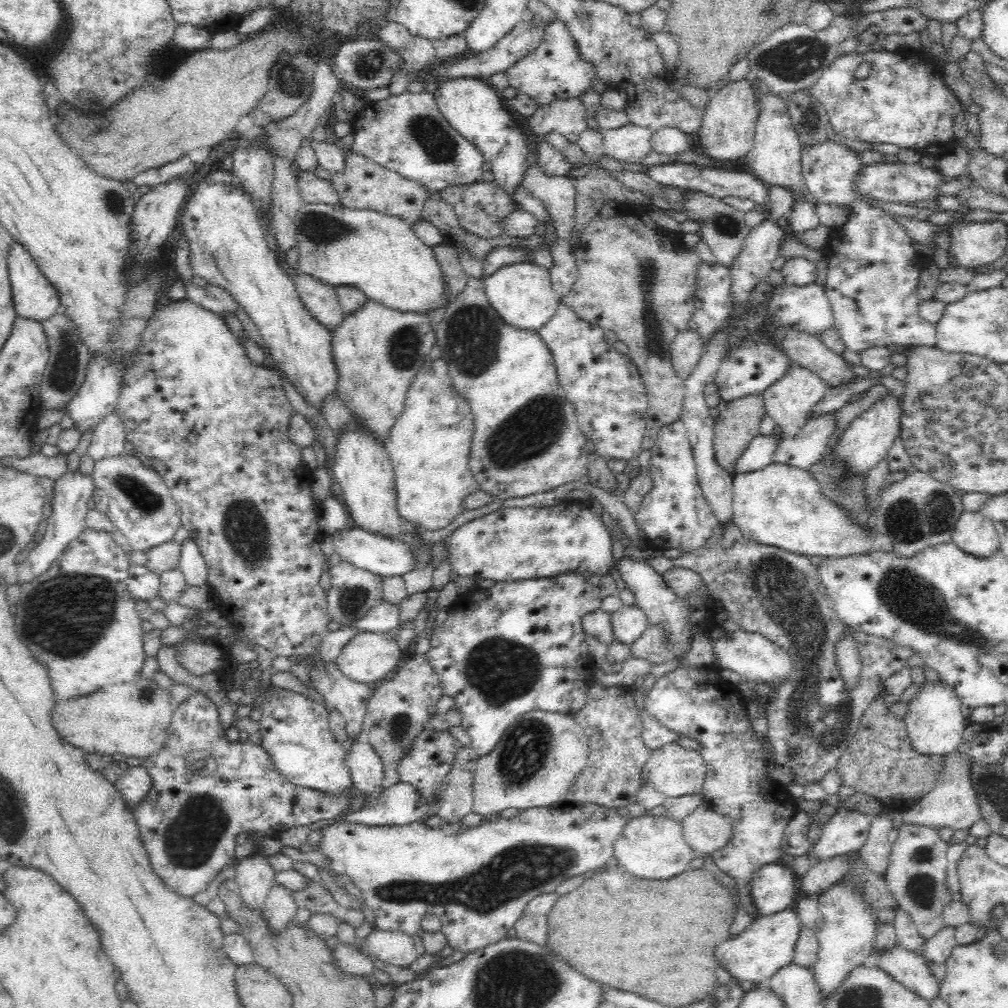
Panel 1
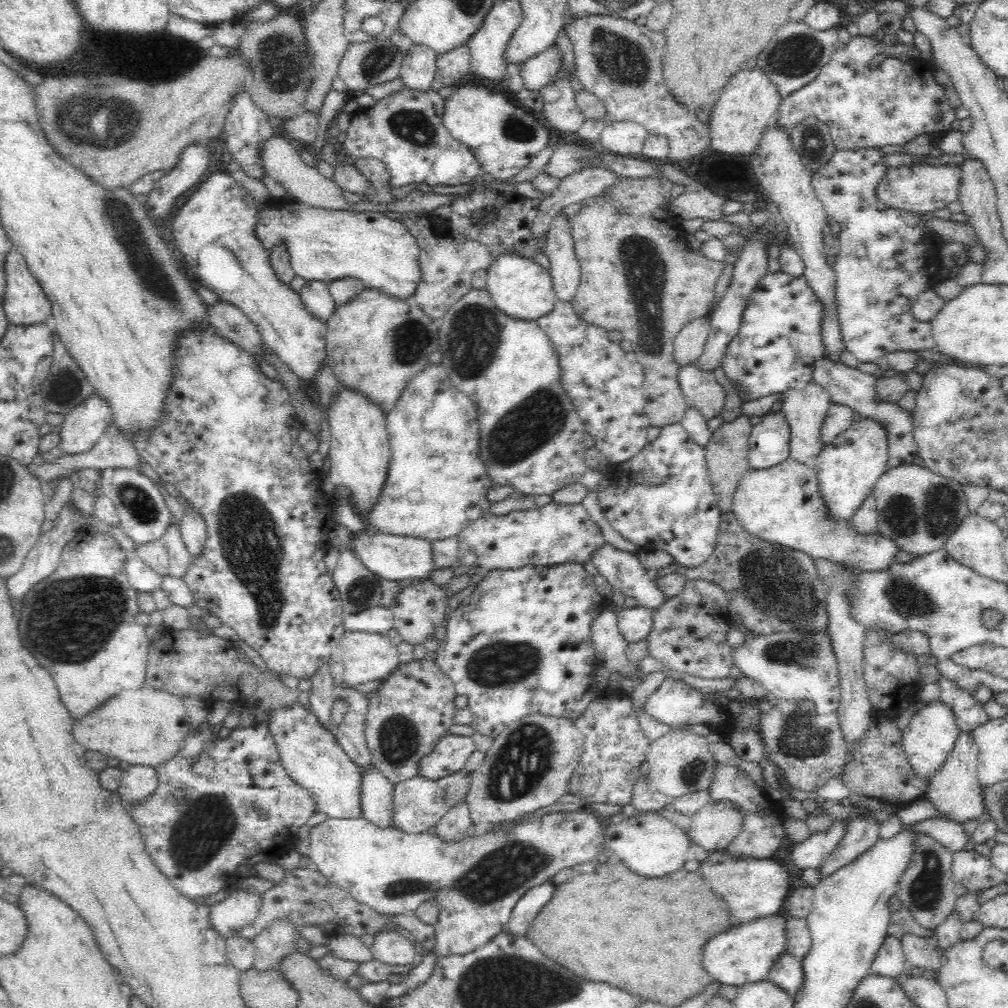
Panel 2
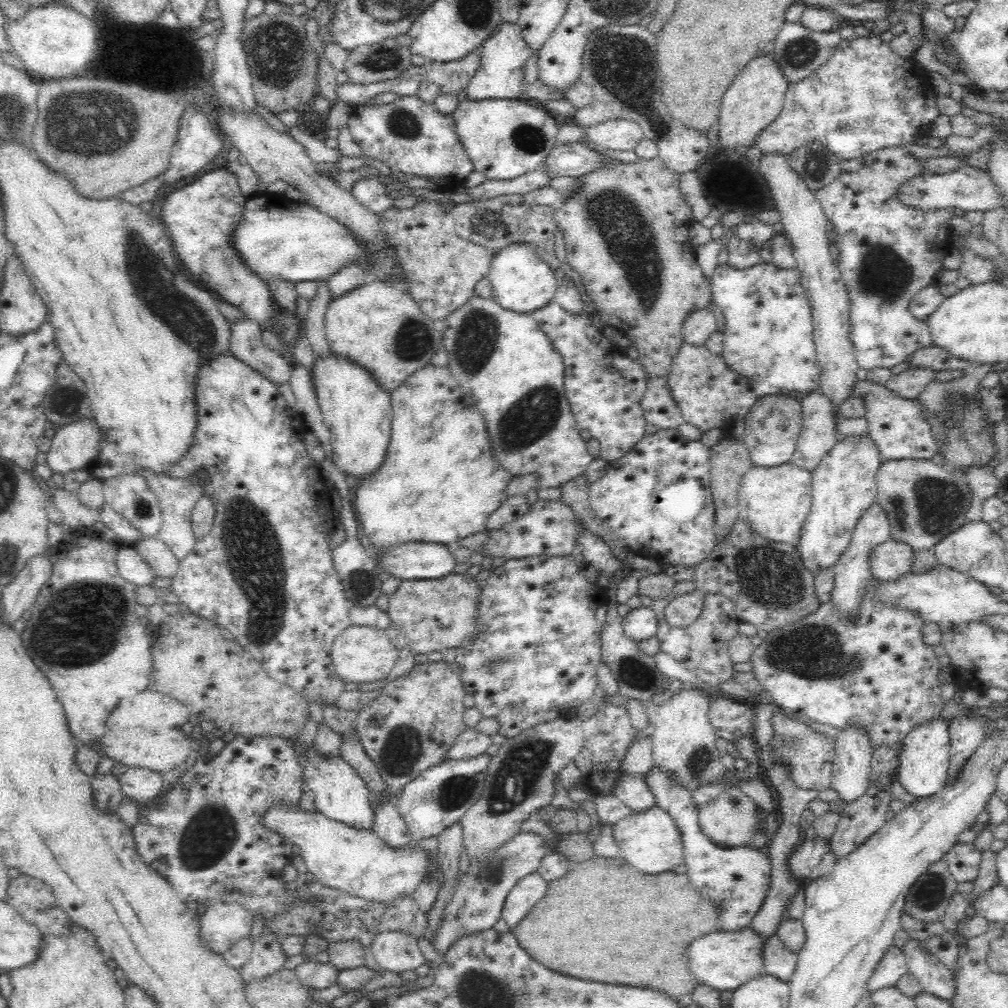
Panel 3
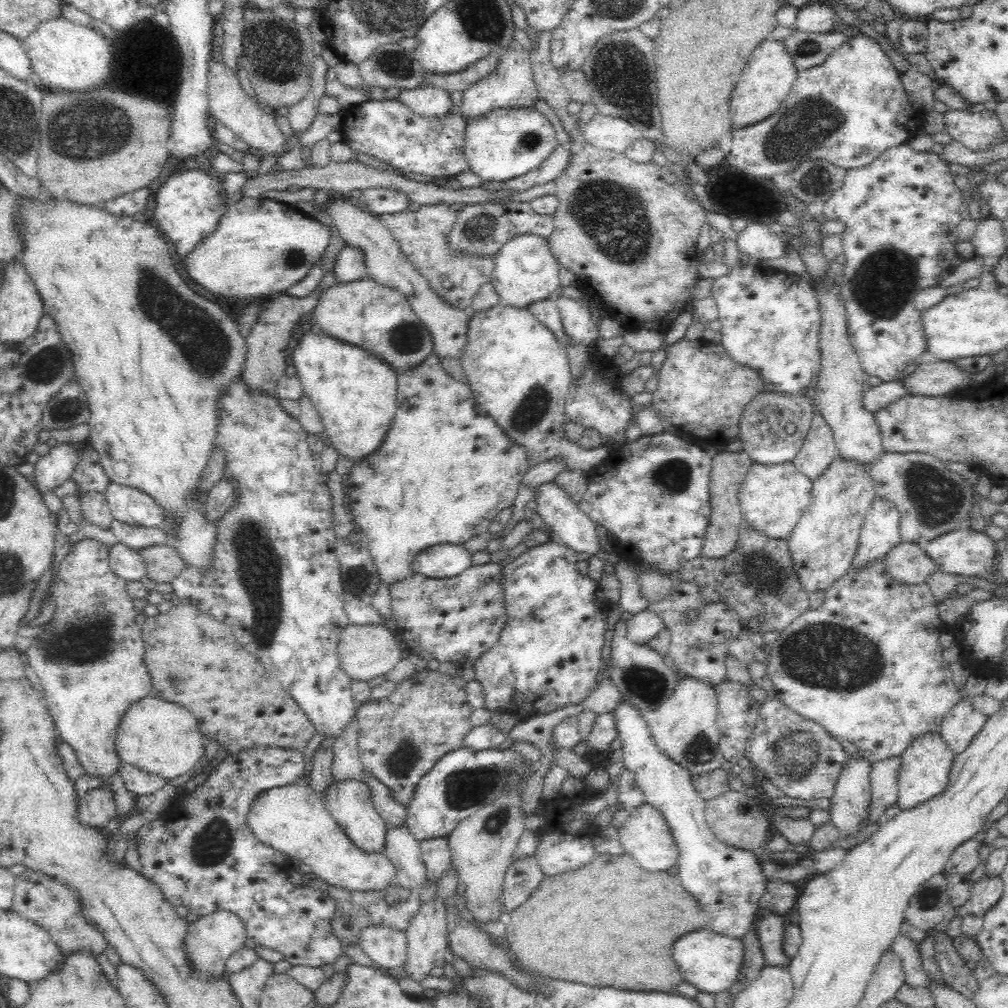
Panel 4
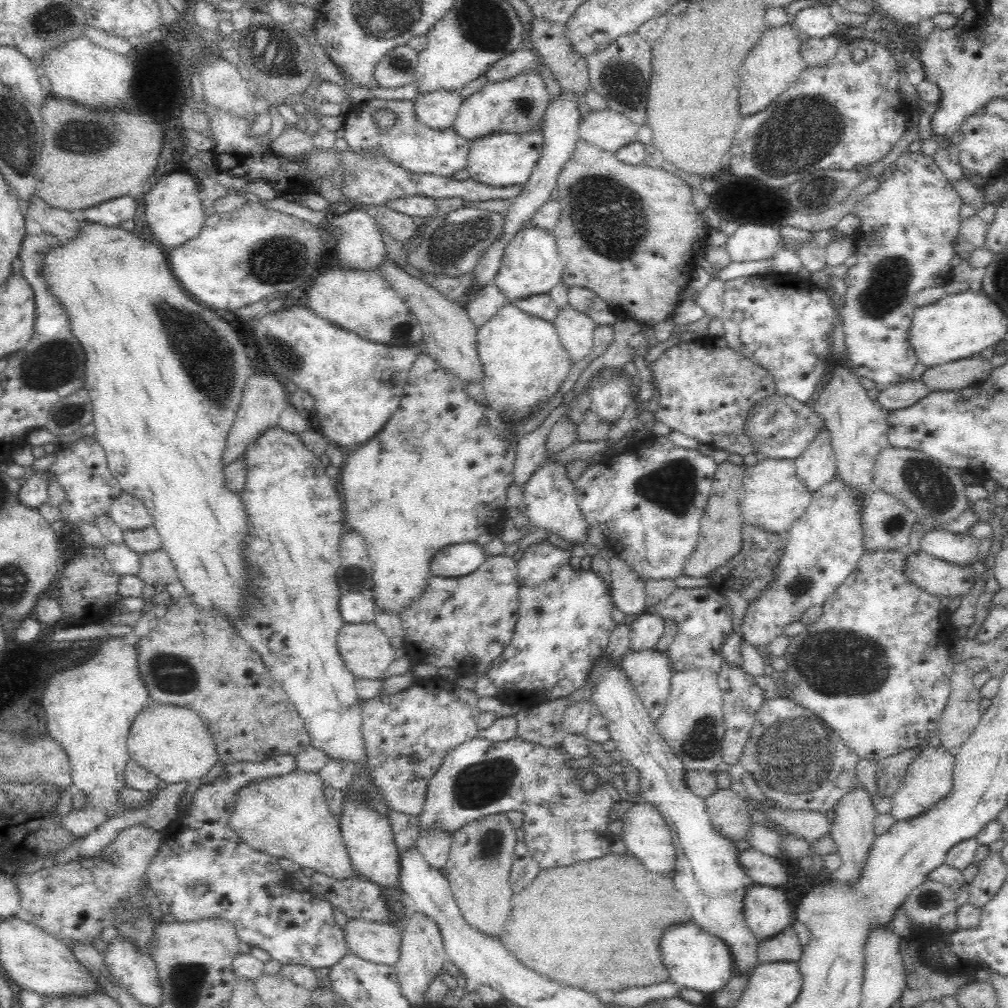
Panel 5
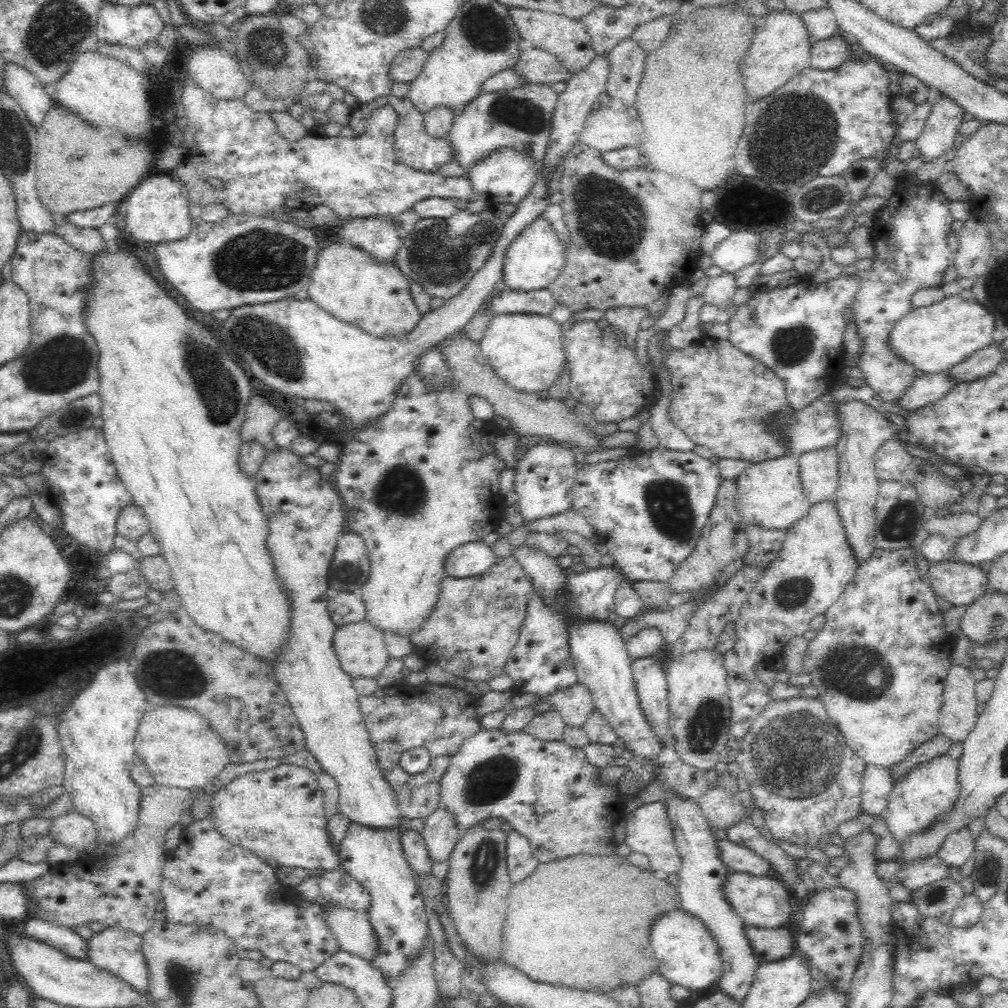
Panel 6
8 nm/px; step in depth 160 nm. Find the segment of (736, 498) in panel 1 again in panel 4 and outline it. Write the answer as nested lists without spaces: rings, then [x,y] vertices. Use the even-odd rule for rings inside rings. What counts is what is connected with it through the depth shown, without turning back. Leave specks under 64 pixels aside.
[[[793,462],[783,464],[766,465],[753,463],[746,474],[739,492],[739,505],[741,506],[742,520],[752,526],[756,531],[766,534],[774,539],[786,539],[794,526],[799,522],[802,514],[811,502],[811,491],[813,482],[806,475],[802,475],[794,467]],[[900,543],[892,548],[886,556],[886,572],[898,582],[910,586],[922,586],[939,570],[939,566],[926,554],[923,546],[918,543]]]

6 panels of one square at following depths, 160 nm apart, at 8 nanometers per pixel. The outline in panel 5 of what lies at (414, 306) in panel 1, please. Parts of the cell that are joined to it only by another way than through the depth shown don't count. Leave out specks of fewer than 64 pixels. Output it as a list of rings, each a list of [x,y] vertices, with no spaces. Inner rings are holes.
[[[258,202],[244,203],[232,212],[214,213],[206,217],[202,230],[194,238],[169,250],[168,260],[174,277],[184,290],[194,296],[196,302],[210,309],[235,311],[270,296],[276,297],[280,292],[307,286],[322,269],[326,257],[324,238],[320,235],[319,227],[307,220],[276,211],[274,207],[268,209]]]

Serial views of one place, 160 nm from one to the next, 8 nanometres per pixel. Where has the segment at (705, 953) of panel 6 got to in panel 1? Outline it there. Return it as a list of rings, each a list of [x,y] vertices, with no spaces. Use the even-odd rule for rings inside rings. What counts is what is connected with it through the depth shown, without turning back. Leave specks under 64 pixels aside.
[[[792,909],[754,919],[744,931],[736,937],[724,940],[714,952],[717,965],[732,975],[732,979],[750,981],[756,984],[768,983],[778,970],[793,962],[796,942],[799,938],[800,920]]]

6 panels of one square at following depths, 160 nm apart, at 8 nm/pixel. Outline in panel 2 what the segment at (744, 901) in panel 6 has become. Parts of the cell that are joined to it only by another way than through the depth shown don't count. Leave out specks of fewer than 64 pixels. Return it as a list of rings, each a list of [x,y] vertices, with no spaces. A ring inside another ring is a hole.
[[[786,951],[781,953],[776,963],[770,968],[766,980],[780,985],[790,994],[790,997],[796,997],[796,993],[800,991],[802,982],[805,980],[801,961]]]

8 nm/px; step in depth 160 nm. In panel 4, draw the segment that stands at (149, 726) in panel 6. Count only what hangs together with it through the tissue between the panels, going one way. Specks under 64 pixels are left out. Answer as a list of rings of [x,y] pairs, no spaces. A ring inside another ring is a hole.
[[[146,696],[144,700],[140,700],[138,704],[132,704],[126,710],[126,714],[122,717],[119,726],[115,749],[121,762],[135,766],[140,770],[160,775],[167,781],[191,772],[204,756],[207,739],[202,735],[196,717],[182,705]]]

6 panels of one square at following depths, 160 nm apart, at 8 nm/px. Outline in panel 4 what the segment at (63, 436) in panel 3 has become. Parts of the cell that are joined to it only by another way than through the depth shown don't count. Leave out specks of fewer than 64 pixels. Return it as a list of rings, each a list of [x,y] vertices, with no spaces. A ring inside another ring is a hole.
[[[53,443],[51,449],[50,449],[50,452],[48,452],[48,454],[46,455],[42,455],[40,457],[40,460],[39,462],[36,462],[36,465],[34,466],[34,473],[32,474],[32,476],[30,476],[30,479],[33,483],[33,486],[35,486],[35,488],[38,490],[38,493],[43,496],[43,495],[46,495],[49,491],[52,491],[53,489],[56,489],[57,487],[61,486],[62,484],[64,484],[64,482],[66,482],[66,480],[70,479],[71,478],[71,475],[72,475],[72,472],[76,469],[76,466],[77,466],[77,463],[78,463],[78,456],[79,456],[79,450],[78,450],[78,447],[80,445],[85,445],[85,443],[81,443],[81,444],[78,444],[78,445],[68,445],[68,444],[59,444],[59,443]]]

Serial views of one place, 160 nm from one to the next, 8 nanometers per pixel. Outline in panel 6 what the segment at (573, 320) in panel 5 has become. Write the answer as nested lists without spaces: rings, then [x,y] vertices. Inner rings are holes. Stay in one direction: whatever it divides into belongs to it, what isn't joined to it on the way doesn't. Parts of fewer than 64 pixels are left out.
[[[572,318],[569,321],[566,321],[561,324],[562,329],[562,342],[565,352],[565,357],[567,358],[567,365],[570,369],[570,385],[568,386],[568,390],[571,393],[571,396],[573,396],[578,402],[587,404],[588,407],[590,407],[590,410],[594,413],[594,418],[598,422],[617,422],[619,423],[621,420],[630,418],[631,416],[634,416],[638,414],[638,412],[642,409],[646,409],[650,407],[653,404],[653,401],[656,400],[655,396],[660,390],[659,388],[659,382],[657,379],[658,376],[658,366],[654,364],[651,358],[648,358],[646,362],[640,362],[636,351],[634,351],[634,348],[630,347],[626,341],[625,341],[625,332],[624,338],[621,338],[619,334],[617,334],[618,328],[616,326],[613,326],[612,324],[605,323],[605,327],[598,326],[597,321],[589,321],[589,320],[583,320],[583,321],[572,321]]]

